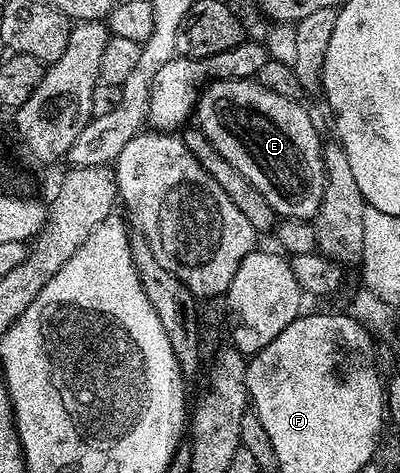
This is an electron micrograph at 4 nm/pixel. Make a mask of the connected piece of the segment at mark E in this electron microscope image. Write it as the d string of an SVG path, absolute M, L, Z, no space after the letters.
M254 79L217 80L208 83L199 97L197 124L217 154L221 154L221 158L225 158L225 162L230 162L241 174L245 174L245 178L249 178L257 190L261 190L261 198L269 202L276 217L307 222L319 213L327 172L323 168L324 141L319 140L319 132L310 114L301 105L299 100L281 98L281 94L265 90Z

